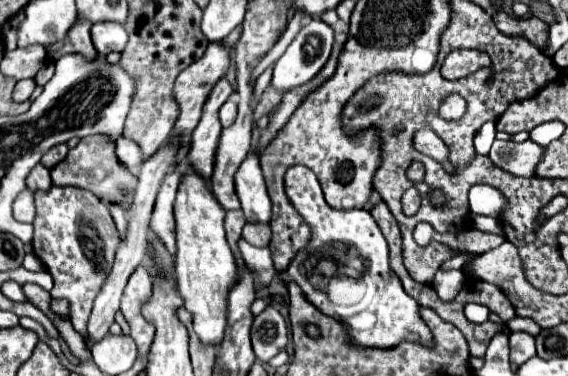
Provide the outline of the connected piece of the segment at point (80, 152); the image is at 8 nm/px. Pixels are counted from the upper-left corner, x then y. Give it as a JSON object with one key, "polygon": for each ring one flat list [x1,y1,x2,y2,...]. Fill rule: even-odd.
{"polygon":[[87,136,79,140,75,148,69,150,63,162,51,168,51,180,57,186,79,186,91,190,103,202,123,202,123,194,119,194,119,186,135,188,135,176,129,170,123,170,113,154,115,144,107,142,103,136]]}

